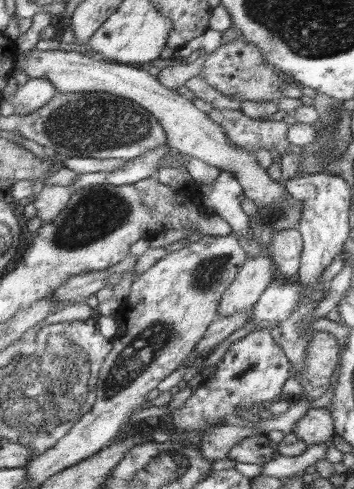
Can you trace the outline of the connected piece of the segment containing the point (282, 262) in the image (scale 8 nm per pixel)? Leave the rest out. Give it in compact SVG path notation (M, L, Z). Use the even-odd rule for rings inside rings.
M280 229L271 236L272 243L266 252L275 259L278 275L293 280L299 269L302 257L302 235L298 229Z

